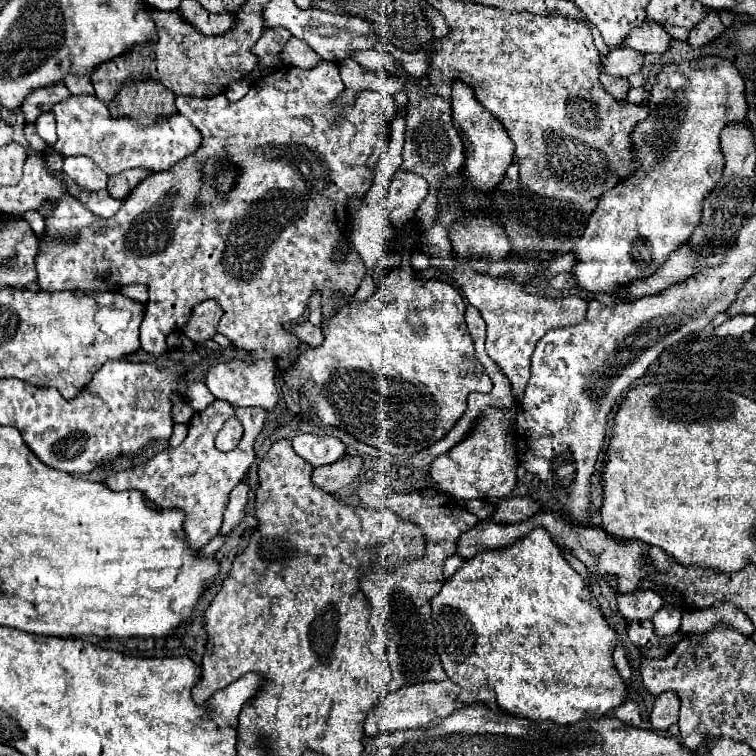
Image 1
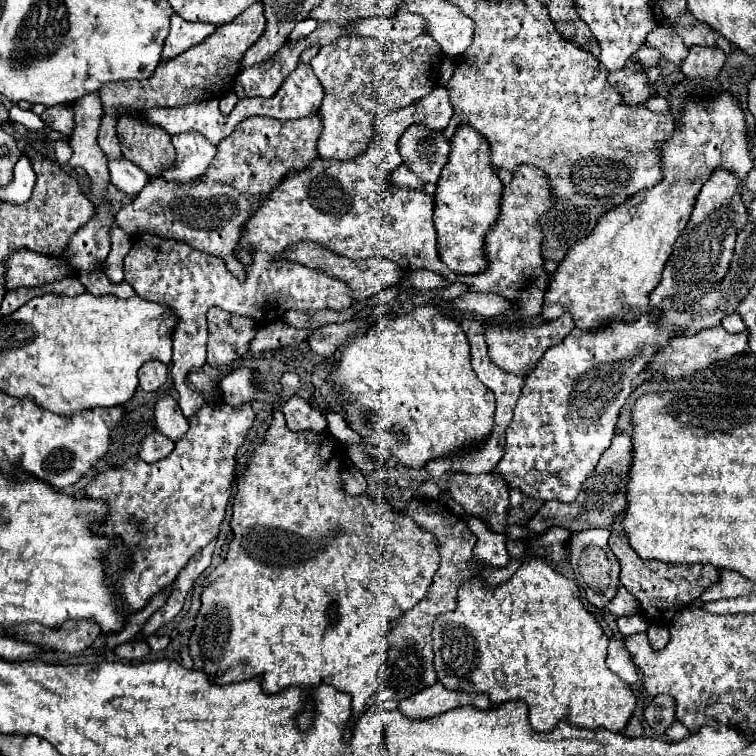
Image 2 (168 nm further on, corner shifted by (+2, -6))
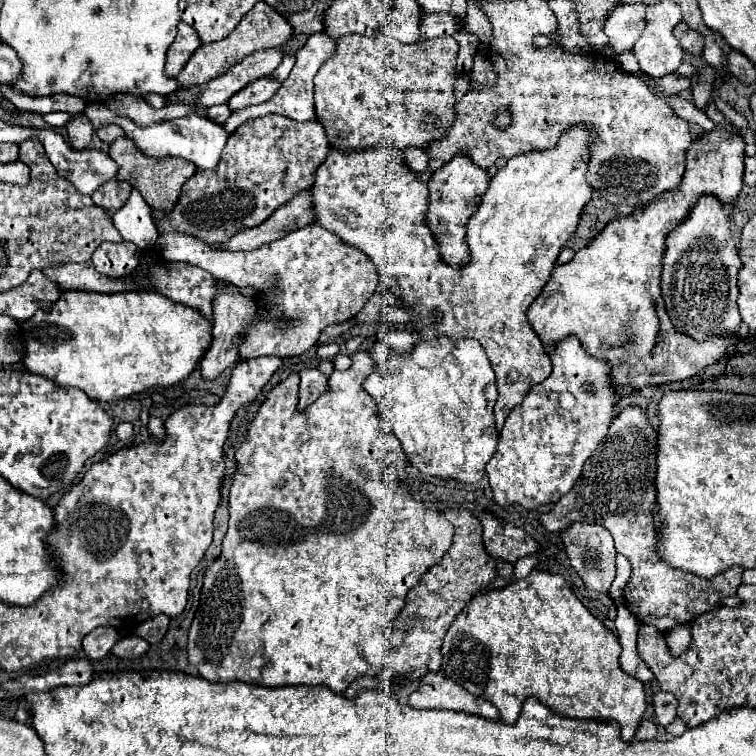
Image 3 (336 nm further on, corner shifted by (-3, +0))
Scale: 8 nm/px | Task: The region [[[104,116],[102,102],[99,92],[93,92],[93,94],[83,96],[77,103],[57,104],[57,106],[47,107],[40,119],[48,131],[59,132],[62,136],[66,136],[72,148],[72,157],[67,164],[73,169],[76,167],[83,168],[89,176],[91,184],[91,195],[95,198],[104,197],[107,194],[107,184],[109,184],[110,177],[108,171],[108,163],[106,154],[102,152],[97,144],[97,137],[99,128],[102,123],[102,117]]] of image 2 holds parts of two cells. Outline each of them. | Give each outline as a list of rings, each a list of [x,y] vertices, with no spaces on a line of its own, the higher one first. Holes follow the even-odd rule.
[[[93,92],[93,94],[83,96],[77,103],[72,104],[72,110],[75,128],[72,137],[68,139],[72,148],[72,157],[67,164],[70,164],[73,169],[79,167],[86,171],[87,176],[92,181],[90,196],[95,196],[95,198],[104,197],[107,194],[107,184],[111,180],[108,171],[109,161],[107,161],[106,154],[102,152],[102,149],[97,144],[99,128],[102,123],[102,117],[104,116],[99,92]]]
[[[57,104],[47,107],[40,119],[46,124],[48,131],[59,132],[67,140],[72,137],[75,128],[72,105]]]

